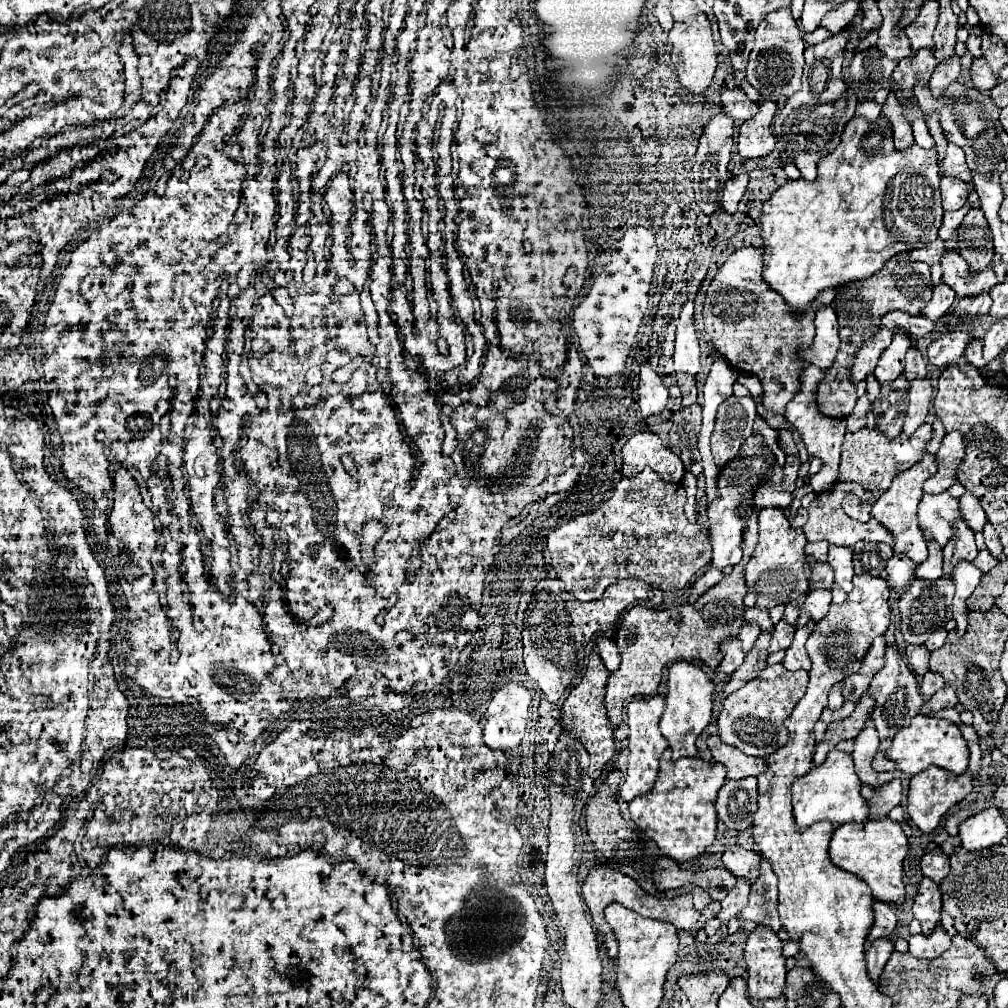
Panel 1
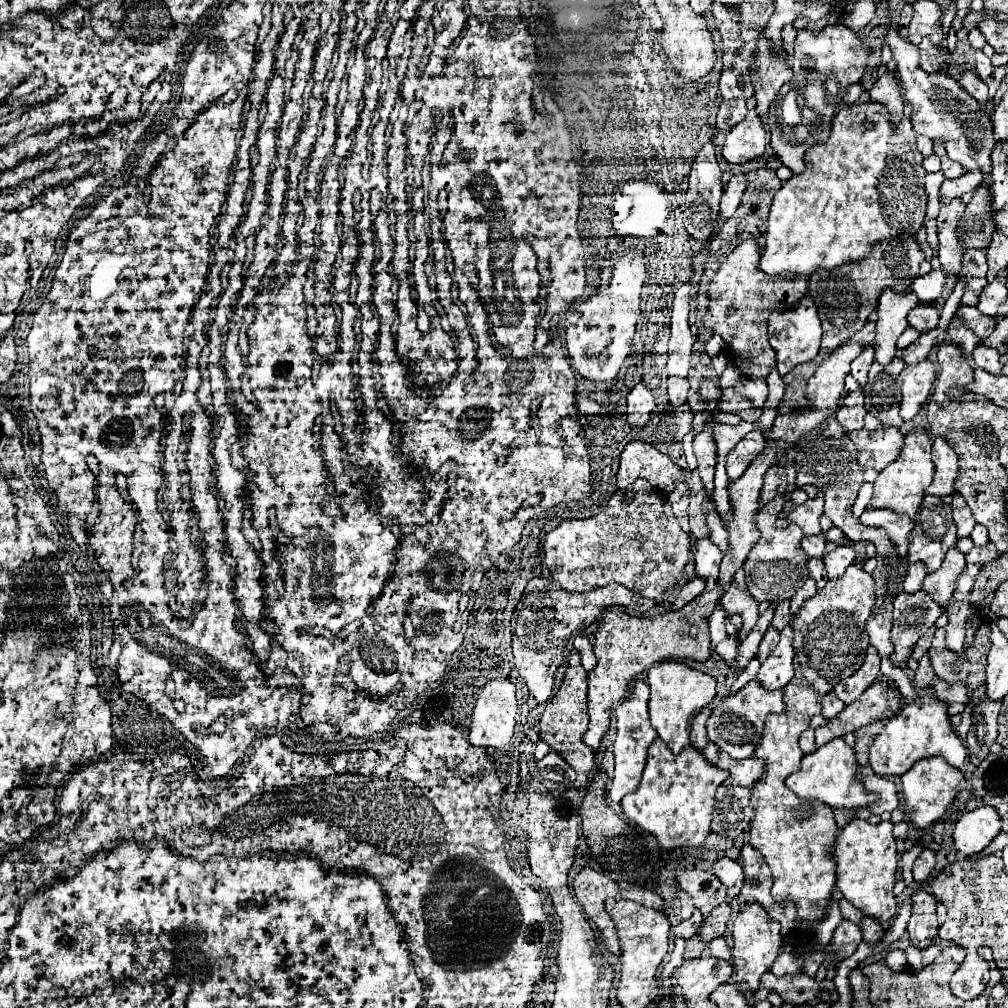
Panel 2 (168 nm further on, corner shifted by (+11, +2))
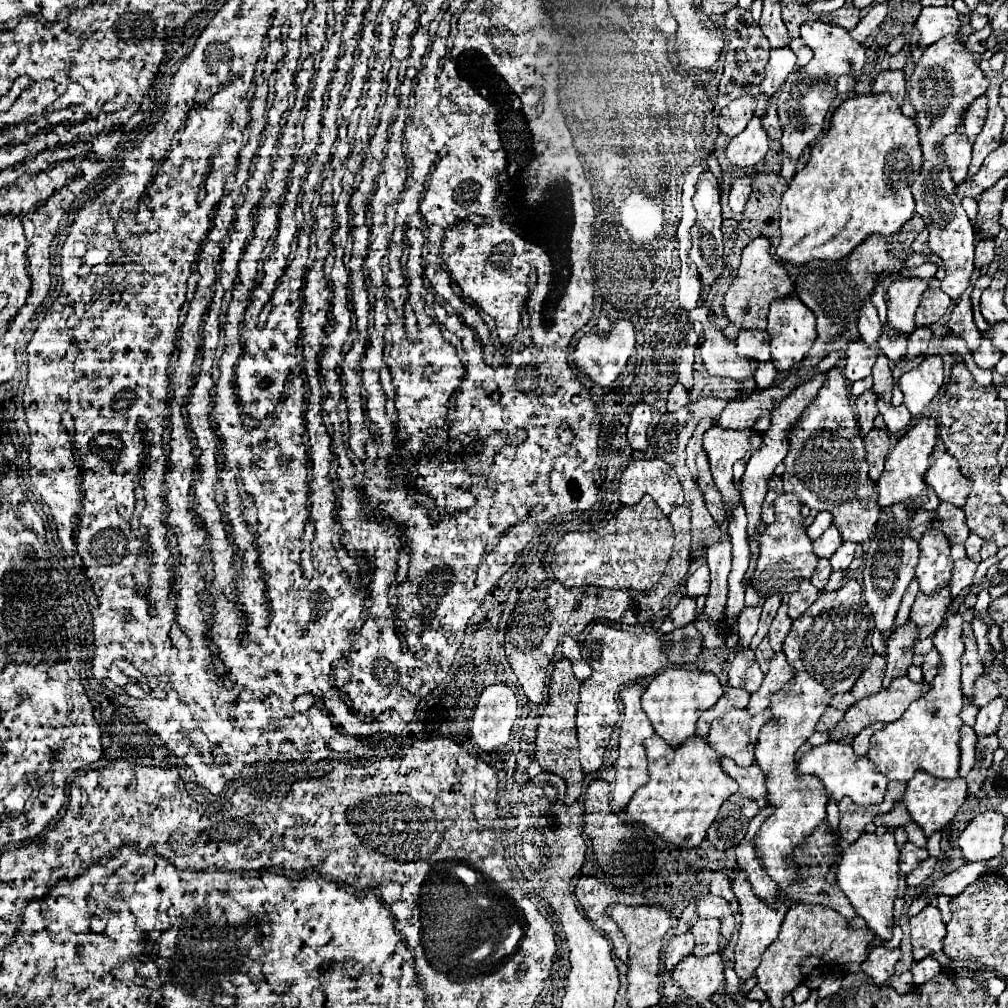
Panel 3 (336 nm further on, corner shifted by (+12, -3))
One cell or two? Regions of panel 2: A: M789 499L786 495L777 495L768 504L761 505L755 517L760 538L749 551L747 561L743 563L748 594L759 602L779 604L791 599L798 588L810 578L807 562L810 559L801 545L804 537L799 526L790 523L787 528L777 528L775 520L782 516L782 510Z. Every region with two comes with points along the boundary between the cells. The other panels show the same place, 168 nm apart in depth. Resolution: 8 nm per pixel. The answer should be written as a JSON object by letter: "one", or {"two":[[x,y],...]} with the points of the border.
{"A":"one"}

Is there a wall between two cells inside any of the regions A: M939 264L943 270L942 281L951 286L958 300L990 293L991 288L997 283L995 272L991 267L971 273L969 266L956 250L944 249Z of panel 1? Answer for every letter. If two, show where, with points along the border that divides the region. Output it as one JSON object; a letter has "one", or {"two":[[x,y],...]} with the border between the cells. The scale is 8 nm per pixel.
{"A":"one"}

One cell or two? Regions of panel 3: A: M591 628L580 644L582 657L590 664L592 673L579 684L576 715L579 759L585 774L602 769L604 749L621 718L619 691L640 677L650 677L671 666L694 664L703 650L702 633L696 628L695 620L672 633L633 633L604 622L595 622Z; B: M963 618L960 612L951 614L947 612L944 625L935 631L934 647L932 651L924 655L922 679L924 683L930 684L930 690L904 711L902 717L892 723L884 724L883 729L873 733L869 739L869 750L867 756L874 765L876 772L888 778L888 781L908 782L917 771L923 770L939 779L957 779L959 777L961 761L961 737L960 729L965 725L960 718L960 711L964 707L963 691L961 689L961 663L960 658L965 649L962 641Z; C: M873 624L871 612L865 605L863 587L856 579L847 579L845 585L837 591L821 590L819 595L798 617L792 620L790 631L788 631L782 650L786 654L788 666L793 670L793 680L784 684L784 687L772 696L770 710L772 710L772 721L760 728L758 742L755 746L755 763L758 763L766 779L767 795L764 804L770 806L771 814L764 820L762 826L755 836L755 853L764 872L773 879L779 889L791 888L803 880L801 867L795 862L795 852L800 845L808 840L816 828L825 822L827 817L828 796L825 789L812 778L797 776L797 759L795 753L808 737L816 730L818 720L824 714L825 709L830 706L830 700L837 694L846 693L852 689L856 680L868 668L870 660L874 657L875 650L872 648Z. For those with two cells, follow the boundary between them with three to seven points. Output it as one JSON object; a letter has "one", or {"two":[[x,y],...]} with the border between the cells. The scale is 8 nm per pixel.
{"A":"one","B":{"two":[[935,648],[939,661],[936,674],[930,684]]},"C":"one"}

